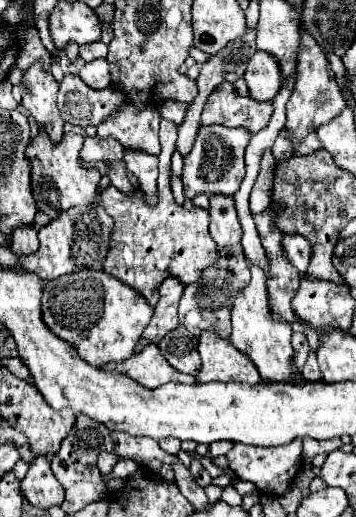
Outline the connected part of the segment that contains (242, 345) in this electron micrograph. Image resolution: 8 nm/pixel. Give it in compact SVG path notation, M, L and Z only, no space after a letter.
M250 267L250 271L252 271L250 285L236 295L236 301L232 305L230 341L240 353L244 353L256 365L256 369L264 381L286 381L286 383L302 385L304 377L294 367L294 351L290 345L292 329L286 327L286 323L280 323L272 317L264 273L258 267Z

